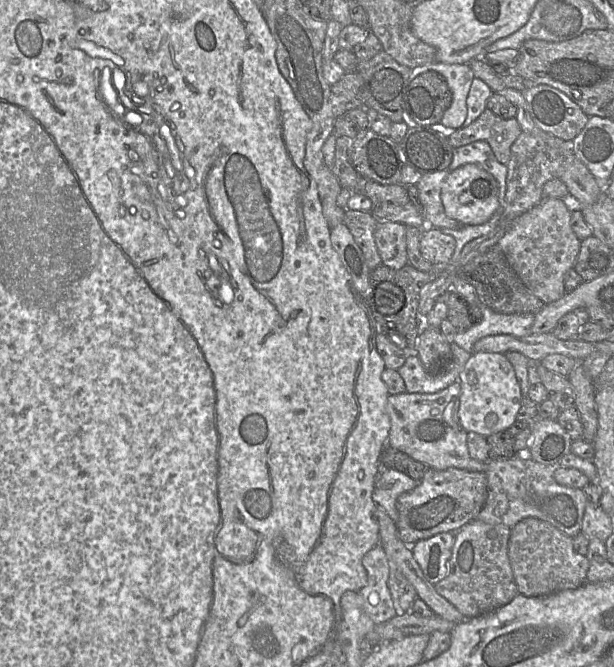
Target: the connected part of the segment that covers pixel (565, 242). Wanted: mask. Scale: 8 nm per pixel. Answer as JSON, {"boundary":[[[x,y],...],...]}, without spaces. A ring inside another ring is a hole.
{"boundary":[[[543,198],[537,206],[515,219],[498,242],[511,268],[544,304],[554,302],[566,293],[564,275],[574,267],[580,244],[571,228],[571,204],[559,198]]]}

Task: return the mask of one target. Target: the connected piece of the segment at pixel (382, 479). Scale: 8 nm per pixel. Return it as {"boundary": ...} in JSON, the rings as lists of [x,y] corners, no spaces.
{"boundary":[[[382,468],[375,481],[372,499],[396,524],[399,518],[397,510],[399,496],[414,489],[417,485],[418,482],[398,470]]]}

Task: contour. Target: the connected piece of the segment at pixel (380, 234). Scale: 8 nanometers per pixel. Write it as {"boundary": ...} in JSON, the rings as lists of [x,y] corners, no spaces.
{"boundary":[[[378,221],[375,242],[384,266],[400,269],[407,264],[406,225],[391,221]]]}

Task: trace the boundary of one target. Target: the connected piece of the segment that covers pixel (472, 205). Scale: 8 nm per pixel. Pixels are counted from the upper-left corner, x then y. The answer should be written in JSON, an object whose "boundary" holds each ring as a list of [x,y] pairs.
{"boundary":[[[466,164],[449,173],[441,187],[441,199],[448,217],[462,226],[487,222],[499,209],[499,186],[496,179],[475,164]]]}

